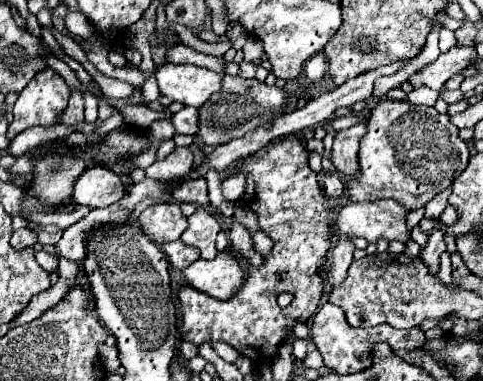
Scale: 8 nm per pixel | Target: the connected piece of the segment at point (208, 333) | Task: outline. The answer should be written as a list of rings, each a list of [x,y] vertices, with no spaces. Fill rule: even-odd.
[[[285,137],[277,143],[269,143],[269,147],[263,147],[255,153],[255,157],[247,157],[243,165],[239,165],[237,171],[247,173],[247,189],[243,203],[257,211],[259,215],[259,227],[273,239],[275,247],[267,255],[267,265],[261,267],[249,267],[243,287],[227,301],[213,299],[205,295],[203,291],[191,289],[189,285],[179,287],[179,301],[181,301],[181,339],[191,341],[193,345],[201,345],[203,341],[225,341],[231,347],[239,351],[239,355],[249,357],[255,365],[273,363],[273,357],[277,355],[279,343],[285,339],[285,329],[291,329],[297,319],[307,321],[313,313],[317,313],[319,297],[323,291],[323,273],[327,265],[327,251],[329,251],[329,215],[327,215],[327,199],[319,187],[317,173],[309,167],[309,153],[303,147],[299,137]],[[281,291],[287,291],[293,296],[291,305],[287,309],[281,309],[277,305],[277,295]]]

